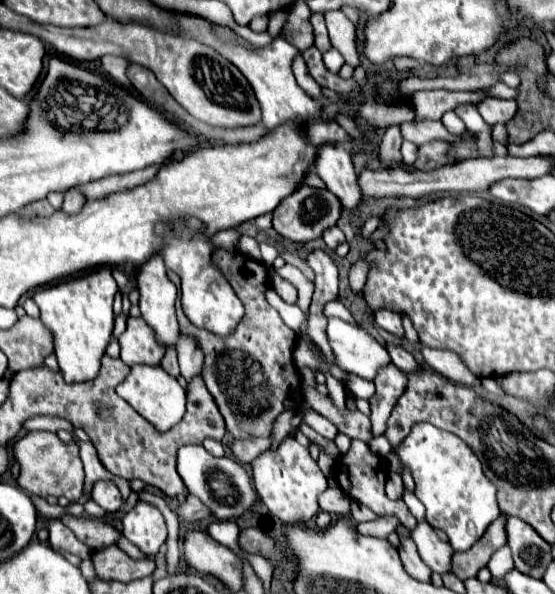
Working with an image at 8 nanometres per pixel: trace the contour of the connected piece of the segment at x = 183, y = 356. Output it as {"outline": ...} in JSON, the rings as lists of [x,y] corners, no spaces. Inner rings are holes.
{"outline":[[[180,332],[176,350],[178,350],[180,374],[186,378],[186,382],[190,382],[192,376],[200,374],[202,362],[204,362],[204,354],[202,354],[200,346],[196,344],[196,340],[190,334],[186,334],[186,332]]]}

